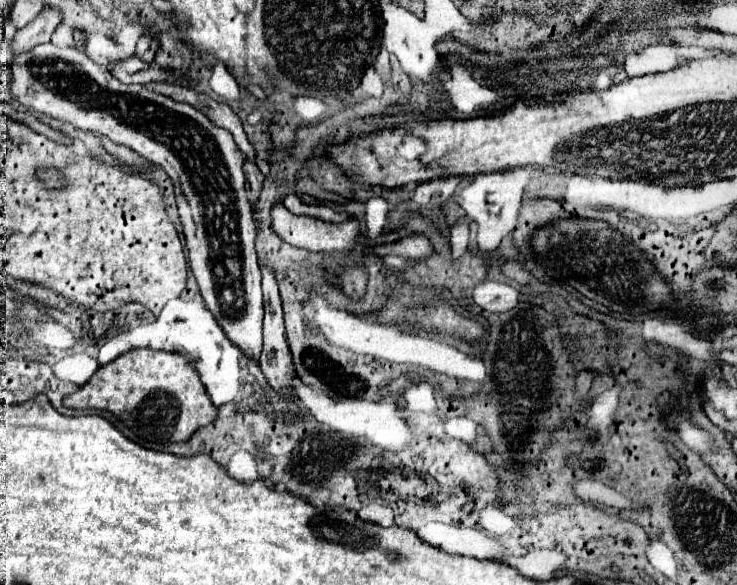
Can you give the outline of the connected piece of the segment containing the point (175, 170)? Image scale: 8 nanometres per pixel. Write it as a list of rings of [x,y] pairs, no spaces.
[[[53,43],[37,45],[33,51],[21,55],[13,65],[13,99],[35,113],[45,113],[67,121],[85,131],[97,131],[113,141],[131,147],[139,155],[165,169],[175,185],[179,215],[185,233],[185,245],[189,251],[189,265],[199,283],[201,295],[215,321],[227,333],[227,337],[251,357],[261,353],[261,323],[263,323],[263,299],[261,299],[261,271],[253,249],[255,223],[251,219],[251,205],[245,195],[245,175],[241,165],[245,157],[233,143],[233,137],[215,127],[201,111],[187,103],[177,103],[145,85],[123,85],[103,67],[97,67],[83,51],[73,47],[57,47]]]

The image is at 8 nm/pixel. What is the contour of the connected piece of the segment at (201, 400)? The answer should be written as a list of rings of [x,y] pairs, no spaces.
[[[131,349],[99,367],[85,385],[63,399],[63,405],[111,411],[133,429],[137,437],[169,443],[189,439],[193,429],[209,425],[217,417],[215,405],[187,357],[155,349]]]

